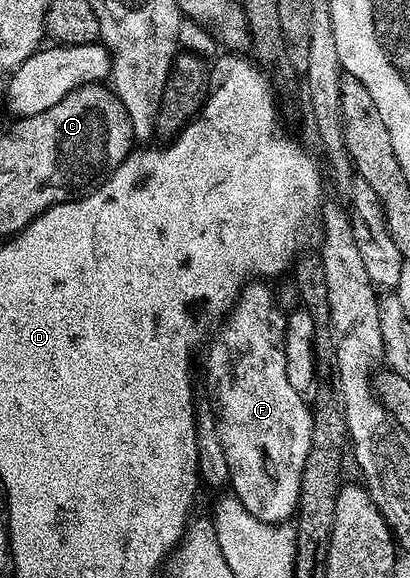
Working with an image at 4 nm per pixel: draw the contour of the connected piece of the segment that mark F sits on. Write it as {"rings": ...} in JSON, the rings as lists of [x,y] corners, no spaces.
{"rings":[[[250,281],[242,288],[238,298],[234,300],[234,306],[231,307],[229,315],[221,320],[216,334],[209,340],[206,351],[206,391],[210,394],[209,402],[212,404],[215,421],[218,423],[218,433],[220,444],[224,447],[225,460],[230,470],[229,490],[236,498],[243,503],[244,508],[248,509],[254,517],[260,521],[270,524],[285,524],[287,521],[295,518],[298,509],[298,494],[300,493],[300,481],[304,473],[304,461],[308,461],[308,449],[312,445],[312,417],[311,408],[304,400],[303,392],[292,389],[288,382],[287,370],[285,369],[285,329],[286,318],[284,311],[274,304],[275,292],[262,281]]]}

